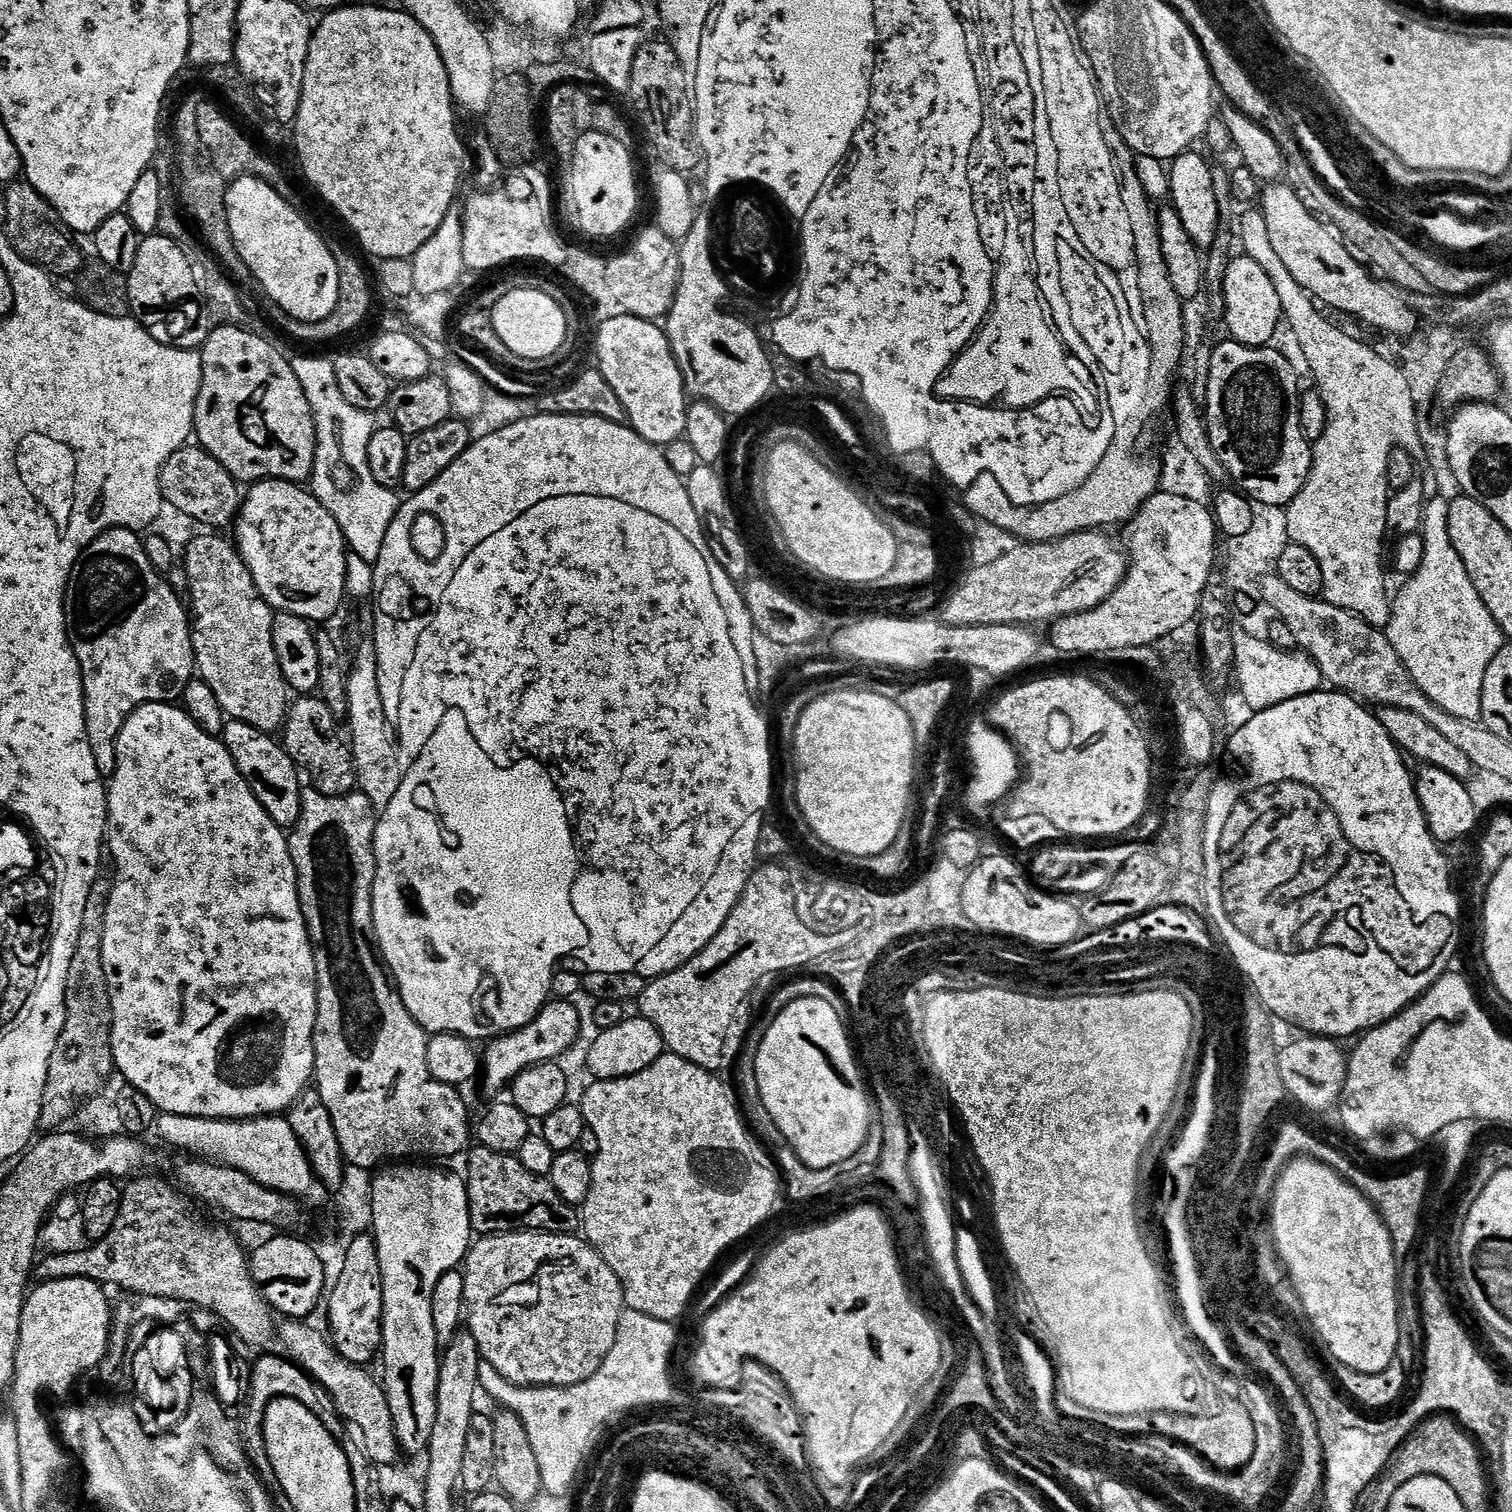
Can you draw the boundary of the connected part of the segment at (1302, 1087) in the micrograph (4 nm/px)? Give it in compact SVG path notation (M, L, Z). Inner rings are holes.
M1304 1034L1301 1040L1288 1044L1279 1049L1279 1063L1281 1078L1287 1088L1287 1095L1296 1099L1304 1108L1312 1112L1324 1112L1327 1108L1335 1109L1338 1101L1344 1096L1344 1083L1348 1078L1349 1053L1344 1053L1344 1048L1339 1039L1330 1036L1317 1036L1315 1034Z

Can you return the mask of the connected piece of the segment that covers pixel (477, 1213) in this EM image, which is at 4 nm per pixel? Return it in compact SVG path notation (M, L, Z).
M483 1146L474 1148L467 1153L466 1183L472 1227L477 1233L561 1232L570 1236L581 1231L581 1213L564 1200L548 1178L535 1176L515 1155Z

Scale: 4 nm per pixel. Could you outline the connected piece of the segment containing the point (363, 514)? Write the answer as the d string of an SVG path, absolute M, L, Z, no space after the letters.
M294 356L292 369L299 378L311 404L316 426L315 466L310 477L310 491L328 510L342 528L352 547L363 542L364 536L379 539L391 529L400 498L391 487L382 486L369 467L367 450L376 431L375 417L354 407L337 387L337 376L329 359Z

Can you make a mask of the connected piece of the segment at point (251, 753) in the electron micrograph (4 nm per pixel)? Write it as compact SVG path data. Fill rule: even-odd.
M229 719L227 723L222 733L223 742L228 747L232 760L239 766L244 779L252 787L252 793L258 798L258 802L270 814L270 818L274 818L276 824L281 826L296 824L301 808L301 773L289 756L287 747L283 743L275 744L272 741L275 739L269 733L259 732L246 722Z

